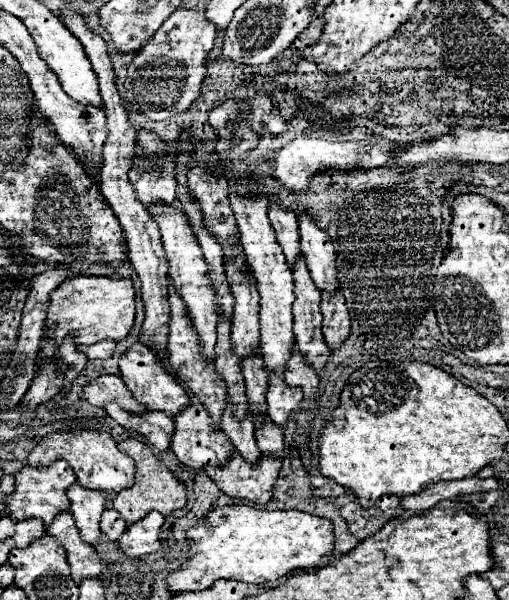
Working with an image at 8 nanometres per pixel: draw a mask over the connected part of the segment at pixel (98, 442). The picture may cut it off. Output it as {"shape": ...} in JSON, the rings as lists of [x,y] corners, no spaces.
{"shape":[[[66,430],[66,432],[52,432],[44,436],[36,448],[28,456],[28,464],[52,464],[54,460],[66,460],[72,470],[78,476],[78,482],[90,490],[100,490],[100,492],[120,492],[126,490],[134,484],[134,460],[126,454],[122,454],[116,448],[116,442],[112,436],[104,430]]]}

